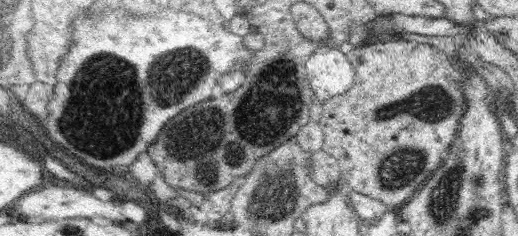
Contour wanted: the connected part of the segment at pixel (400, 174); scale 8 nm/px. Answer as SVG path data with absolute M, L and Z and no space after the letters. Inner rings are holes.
M375 27L370 32L370 40L366 45L362 47L356 46L354 50L347 52L346 55L355 71L354 85L346 93L338 94L337 97L331 97L323 102L318 122L324 132L324 142L321 149L337 161L342 172L342 180L345 180L353 191L365 194L365 196L375 200L380 200L388 208L399 208L404 205L424 185L424 182L432 176L432 172L441 166L442 160L451 150L450 144L455 142L455 138L457 138L456 134L458 133L460 120L466 111L466 102L462 93L463 76L456 61L431 44L403 41L399 37L401 33L401 30L385 29L381 31L381 29Z

